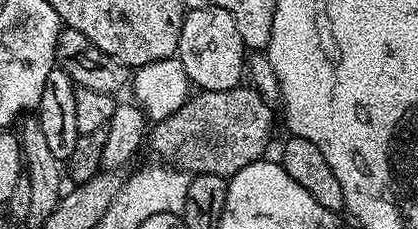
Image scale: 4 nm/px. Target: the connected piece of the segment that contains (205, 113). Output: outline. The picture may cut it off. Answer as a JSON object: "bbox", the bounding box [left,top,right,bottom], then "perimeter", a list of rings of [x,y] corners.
{"bbox":[150,85,272,177],"perimeter":[[[241,85],[230,89],[229,91],[200,91],[189,97],[183,105],[176,112],[170,113],[164,120],[157,122],[150,131],[150,143],[152,139],[152,147],[161,155],[161,160],[167,161],[171,166],[185,172],[185,173],[199,173],[204,172],[206,174],[218,174],[223,177],[231,177],[240,171],[246,165],[257,162],[261,158],[260,155],[268,147],[268,138],[272,135],[272,111],[268,108],[269,100],[265,96],[261,95],[259,91],[253,89],[251,86]]]}

